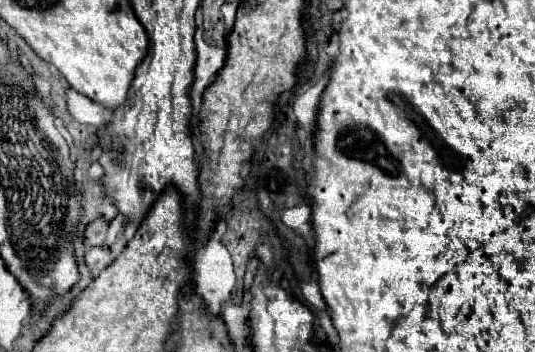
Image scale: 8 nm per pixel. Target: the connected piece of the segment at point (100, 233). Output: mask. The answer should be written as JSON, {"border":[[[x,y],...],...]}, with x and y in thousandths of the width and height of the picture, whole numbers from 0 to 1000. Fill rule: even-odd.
{"border":[[[179,622],[176,634],[168,634],[157,656],[157,690],[176,702],[176,696],[191,696],[194,673],[198,673],[198,656],[202,656],[202,628],[194,622]]]}

